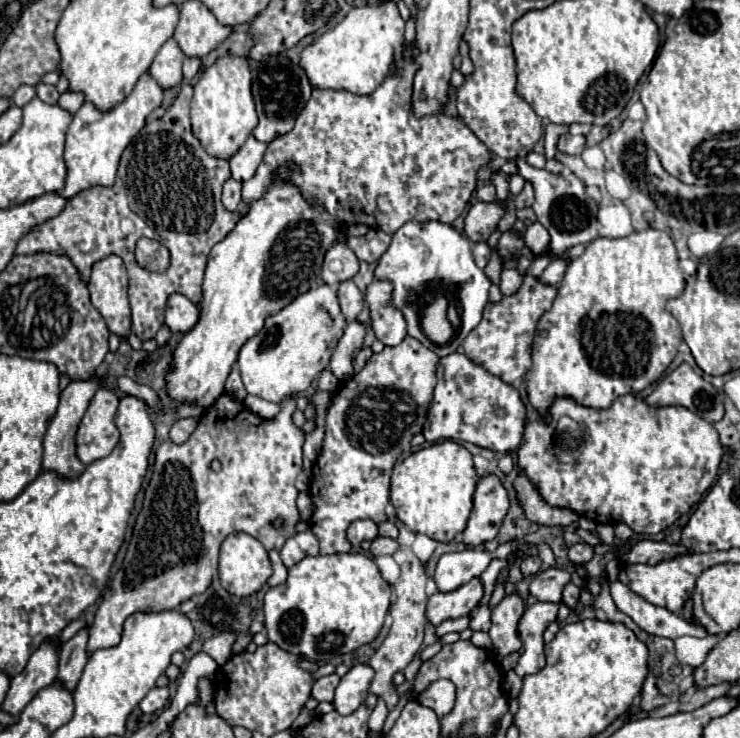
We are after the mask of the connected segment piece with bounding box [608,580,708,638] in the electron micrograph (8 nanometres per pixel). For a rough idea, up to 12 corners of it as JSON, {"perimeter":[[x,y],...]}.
{"perimeter":[[608,580],[616,606],[644,632],[664,638],[704,638],[666,608],[638,598],[622,582]]}

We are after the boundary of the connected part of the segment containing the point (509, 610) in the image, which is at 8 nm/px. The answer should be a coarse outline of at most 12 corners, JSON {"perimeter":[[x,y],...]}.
{"perimeter":[[518,592],[494,606],[496,660],[522,648],[516,628],[526,606]]}

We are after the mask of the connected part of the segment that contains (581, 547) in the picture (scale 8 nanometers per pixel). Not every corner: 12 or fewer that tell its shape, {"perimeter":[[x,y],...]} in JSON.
{"perimeter":[[584,542],[568,550],[576,566],[586,566],[594,556],[592,546]]}

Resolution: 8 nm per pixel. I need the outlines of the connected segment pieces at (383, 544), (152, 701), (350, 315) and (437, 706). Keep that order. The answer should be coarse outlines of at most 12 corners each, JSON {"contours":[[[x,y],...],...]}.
{"contours":[[[378,536],[370,552],[372,556],[394,554],[398,542]],[[156,686],[140,702],[144,714],[162,710],[168,702],[168,688]],[[352,280],[340,282],[338,300],[348,324],[364,308]],[[436,680],[416,700],[444,718],[454,708],[454,684]]]}

